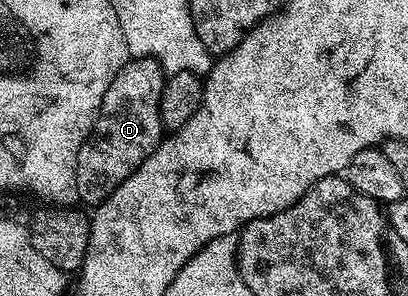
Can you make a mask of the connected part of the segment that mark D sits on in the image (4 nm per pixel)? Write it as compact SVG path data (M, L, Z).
M131 57L117 71L105 99L101 99L99 114L91 134L77 155L75 186L77 198L84 206L99 205L119 186L143 160L158 147L165 136L161 123L161 91L165 74L151 57Z

